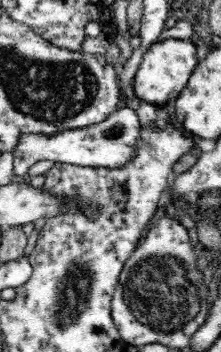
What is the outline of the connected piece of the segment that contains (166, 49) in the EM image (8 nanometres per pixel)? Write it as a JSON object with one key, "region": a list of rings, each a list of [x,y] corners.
{"region":[[[165,37],[165,39],[158,39],[143,54],[141,63],[134,75],[134,93],[138,98],[155,106],[163,105],[169,99],[176,99],[187,85],[197,63],[197,46],[191,38]]]}

